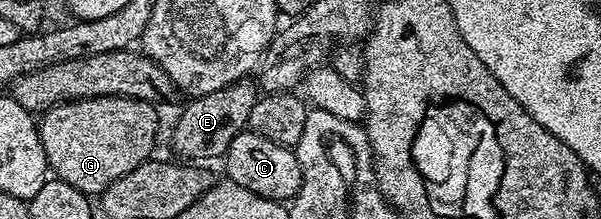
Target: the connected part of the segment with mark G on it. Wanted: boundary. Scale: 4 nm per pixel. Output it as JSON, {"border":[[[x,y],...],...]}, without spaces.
{"border":[[[104,97],[61,102],[41,115],[38,135],[46,165],[53,177],[80,188],[87,196],[101,196],[120,176],[151,157],[158,138],[158,110],[153,102]]]}

